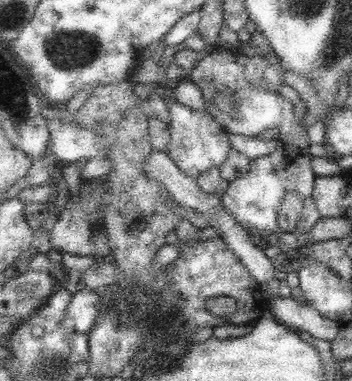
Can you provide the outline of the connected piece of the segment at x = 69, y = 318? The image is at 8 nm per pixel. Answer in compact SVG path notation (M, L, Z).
M87 288L78 290L63 313L61 328L67 332L88 335L99 313L100 302L96 293Z

